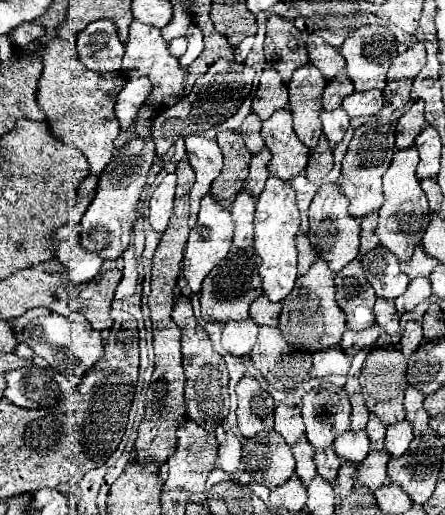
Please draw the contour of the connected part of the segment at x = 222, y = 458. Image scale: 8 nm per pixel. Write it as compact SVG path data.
M227 432L225 440L219 444L219 454L217 454L217 466L225 470L229 476L235 476L241 460L241 442L233 432Z

